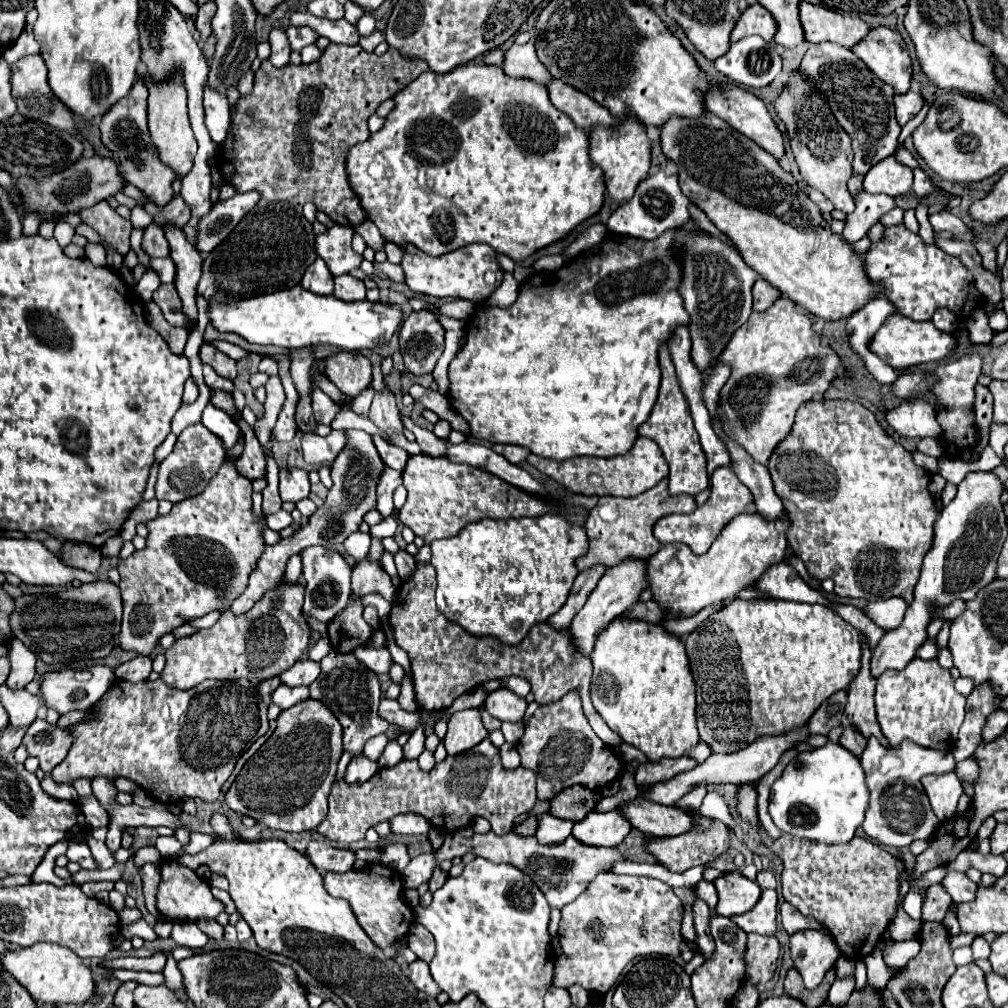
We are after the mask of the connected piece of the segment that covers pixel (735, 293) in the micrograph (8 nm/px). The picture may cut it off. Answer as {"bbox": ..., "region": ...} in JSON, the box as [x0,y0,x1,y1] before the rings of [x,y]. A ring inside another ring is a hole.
{"bbox":[678,221,758,371],"region":[[[688,221],[678,239],[684,241],[684,277],[680,285],[680,293],[684,297],[684,307],[690,313],[690,335],[692,335],[692,361],[704,371],[706,365],[714,363],[732,333],[746,323],[752,313],[752,285],[758,273],[744,263],[740,253],[716,237],[696,237],[692,239],[692,231],[698,229],[692,221]]]}

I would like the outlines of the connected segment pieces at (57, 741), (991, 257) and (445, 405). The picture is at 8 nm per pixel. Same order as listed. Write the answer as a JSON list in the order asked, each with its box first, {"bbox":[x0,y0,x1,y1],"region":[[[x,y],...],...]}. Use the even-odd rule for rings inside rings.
[{"bbox":[22,719,72,773],"region":[[[36,719],[26,729],[22,745],[32,757],[40,759],[40,769],[44,773],[50,773],[66,757],[72,739],[68,735],[68,729],[60,729],[50,725],[48,721]]]},{"bbox":[974,239,996,271],"region":[[[974,239],[974,245],[978,247],[978,253],[982,255],[982,265],[988,269],[988,271],[996,271],[996,249],[994,245],[990,243],[984,243],[984,241],[978,241]]]},{"bbox":[408,385,470,435],"region":[[[412,385],[412,387],[408,389],[408,393],[410,393],[412,399],[414,399],[416,403],[420,403],[424,409],[430,409],[430,411],[434,411],[440,419],[450,421],[452,429],[456,429],[456,431],[460,431],[460,433],[464,433],[464,435],[470,435],[468,425],[466,425],[466,419],[460,417],[460,415],[450,407],[450,403],[448,403],[448,399],[446,399],[444,395],[440,395],[438,391],[432,391],[432,389],[424,389],[422,385]]]}]

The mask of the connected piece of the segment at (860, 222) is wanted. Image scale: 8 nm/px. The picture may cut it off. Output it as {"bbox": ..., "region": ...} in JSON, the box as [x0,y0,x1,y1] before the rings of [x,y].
{"bbox":[842,193,896,243],"region":[[[860,193],[856,199],[856,209],[846,217],[846,224],[842,237],[848,243],[856,243],[862,237],[868,235],[870,227],[880,221],[884,213],[894,209],[896,203],[888,195],[870,195],[870,193]]]}

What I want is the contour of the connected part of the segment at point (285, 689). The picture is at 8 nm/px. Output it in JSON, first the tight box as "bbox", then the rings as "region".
{"bbox":[272,685,308,709],"region":[[[280,685],[274,695],[272,701],[280,707],[280,709],[288,709],[300,701],[308,699],[308,687],[288,687],[288,685]]]}

